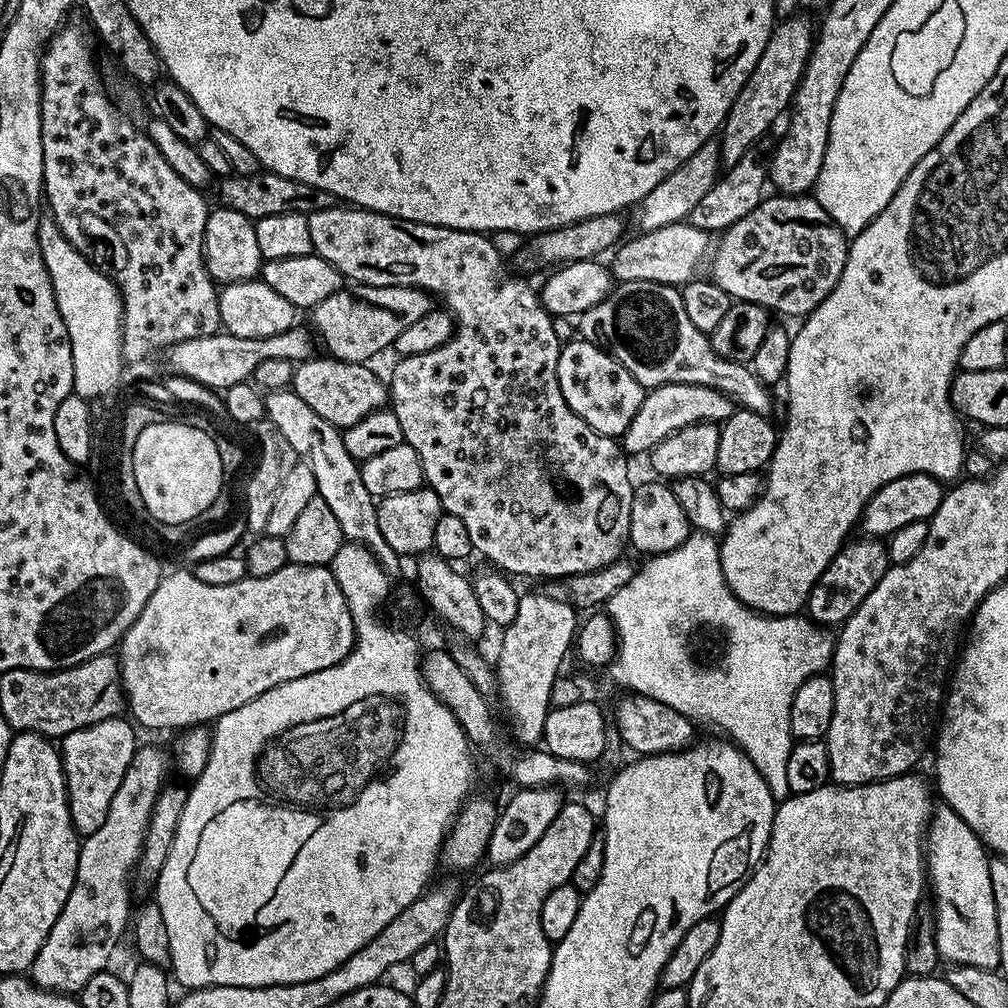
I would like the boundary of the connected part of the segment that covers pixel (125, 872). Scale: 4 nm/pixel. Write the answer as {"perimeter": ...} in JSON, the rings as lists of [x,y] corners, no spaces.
{"perimeter":[[[137,747],[134,758],[122,778],[122,786],[114,793],[110,802],[110,814],[106,814],[106,822],[102,822],[94,834],[83,837],[78,854],[78,870],[76,881],[70,890],[70,898],[66,898],[66,906],[62,914],[58,914],[58,922],[50,930],[46,942],[42,942],[42,950],[34,958],[30,969],[30,979],[39,988],[47,988],[50,992],[61,994],[79,994],[94,978],[94,974],[105,971],[109,967],[108,959],[130,924],[130,908],[128,912],[128,875],[133,875],[140,862],[140,851],[144,845],[144,831],[148,828],[150,814],[154,810],[154,802],[158,794],[166,787],[164,780],[170,772],[170,756],[160,748]]]}

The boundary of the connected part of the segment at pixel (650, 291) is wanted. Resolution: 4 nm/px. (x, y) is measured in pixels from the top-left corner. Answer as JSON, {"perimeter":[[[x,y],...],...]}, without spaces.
{"perimeter":[[[619,282],[613,287],[612,293],[598,306],[590,306],[578,317],[580,324],[579,335],[597,344],[603,352],[608,352],[638,383],[645,389],[651,390],[663,384],[701,384],[707,388],[713,388],[719,392],[725,392],[740,408],[748,408],[751,412],[757,412],[768,416],[772,408],[772,396],[769,385],[764,384],[755,375],[747,363],[739,360],[729,360],[720,356],[711,346],[709,337],[690,322],[686,315],[686,309],[682,306],[682,294],[675,284],[659,284],[658,282]]]}

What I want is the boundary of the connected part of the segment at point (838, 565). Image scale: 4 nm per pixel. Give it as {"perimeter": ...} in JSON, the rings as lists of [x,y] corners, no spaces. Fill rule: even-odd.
{"perimeter":[[[876,538],[859,539],[856,541],[853,539],[851,542],[845,543],[844,547],[840,549],[840,553],[830,562],[830,566],[826,566],[826,570],[818,578],[818,582],[812,587],[812,593],[808,596],[807,615],[821,626],[832,626],[828,624],[843,625],[845,620],[852,617],[854,610],[858,610],[858,606],[862,606],[866,594],[870,594],[870,590],[874,590],[874,586],[878,586],[882,574],[886,574],[886,570],[890,567],[887,543]]]}

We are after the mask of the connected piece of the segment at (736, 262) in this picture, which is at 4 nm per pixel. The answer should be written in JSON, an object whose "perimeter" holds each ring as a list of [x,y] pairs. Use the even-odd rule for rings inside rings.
{"perimeter":[[[812,194],[765,195],[746,218],[738,218],[717,240],[710,252],[712,283],[726,290],[733,301],[761,304],[773,313],[799,318],[807,318],[834,290],[850,243]]]}

